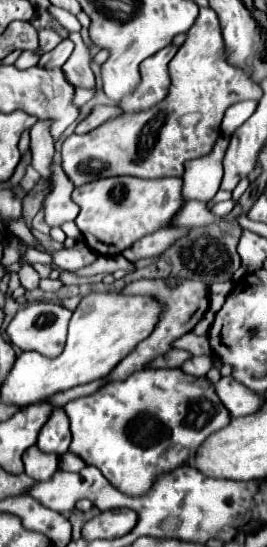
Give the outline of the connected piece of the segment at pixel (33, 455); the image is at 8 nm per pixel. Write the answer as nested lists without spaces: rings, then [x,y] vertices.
[[[36,447],[26,449],[22,459],[26,465],[26,475],[32,477],[34,481],[48,481],[54,475],[54,471],[58,469],[58,455],[42,453]]]

